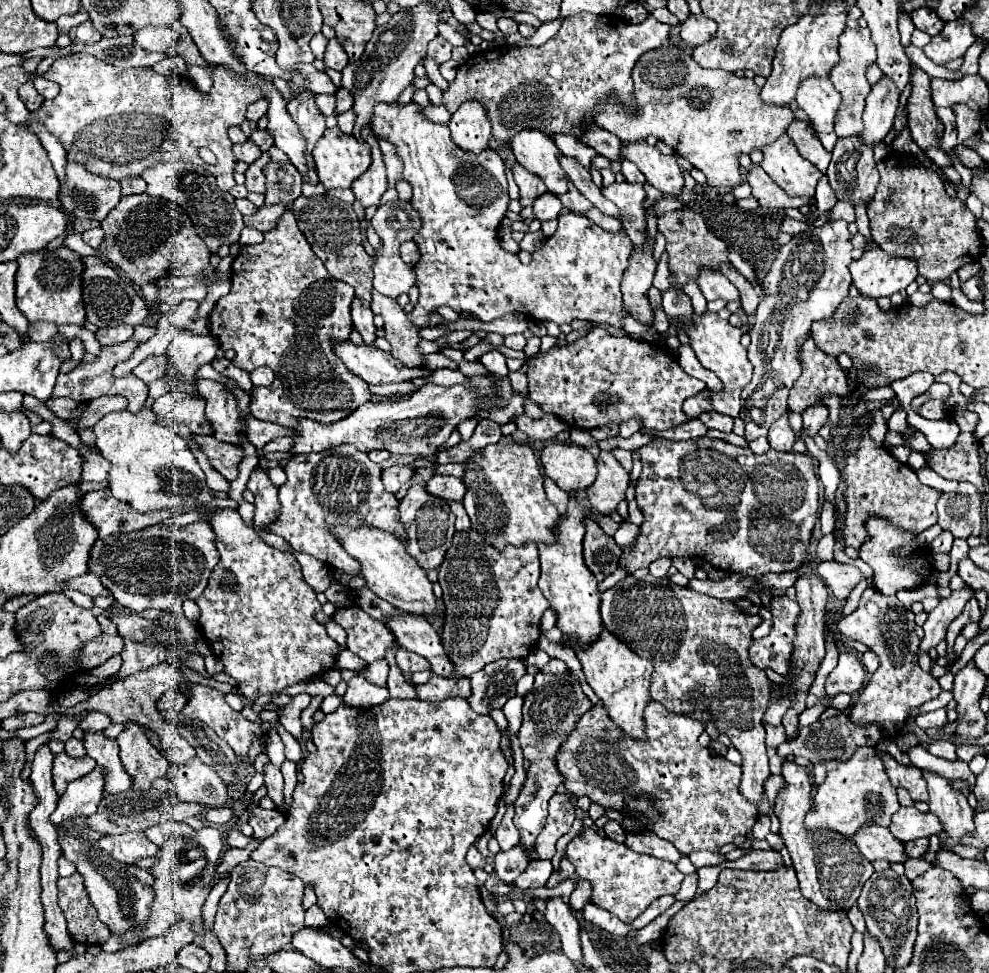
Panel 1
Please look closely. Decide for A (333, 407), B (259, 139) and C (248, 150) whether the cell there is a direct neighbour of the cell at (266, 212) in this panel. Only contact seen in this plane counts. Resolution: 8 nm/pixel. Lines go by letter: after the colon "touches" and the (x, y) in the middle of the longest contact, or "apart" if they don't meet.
A: touches (277, 222)
B: apart
C: apart

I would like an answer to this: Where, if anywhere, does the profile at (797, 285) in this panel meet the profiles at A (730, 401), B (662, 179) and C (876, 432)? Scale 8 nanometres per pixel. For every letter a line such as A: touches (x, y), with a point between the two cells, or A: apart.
A: touches (748, 383)
B: apart
C: apart

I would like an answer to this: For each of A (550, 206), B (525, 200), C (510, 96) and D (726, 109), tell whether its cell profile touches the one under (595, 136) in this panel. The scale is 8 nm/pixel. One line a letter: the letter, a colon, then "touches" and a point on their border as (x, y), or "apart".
A: apart
B: apart
C: touches (588, 131)
D: touches (612, 133)

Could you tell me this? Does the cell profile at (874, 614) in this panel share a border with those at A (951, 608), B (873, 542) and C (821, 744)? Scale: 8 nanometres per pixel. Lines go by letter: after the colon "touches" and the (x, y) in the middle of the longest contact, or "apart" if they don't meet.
A: touches (917, 650)
B: touches (883, 593)
C: touches (864, 726)

